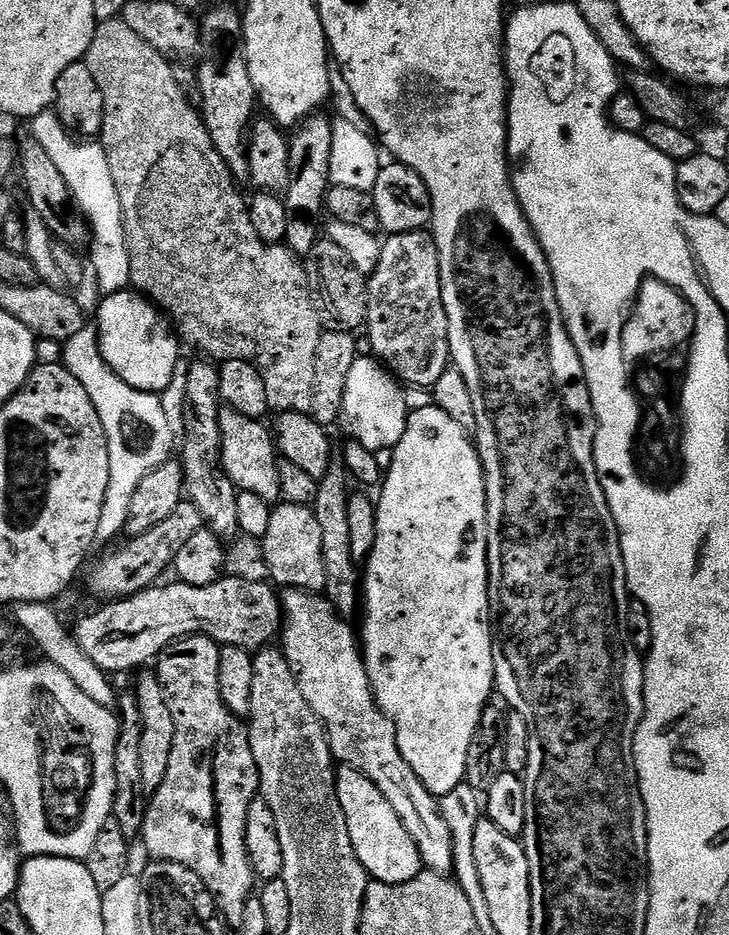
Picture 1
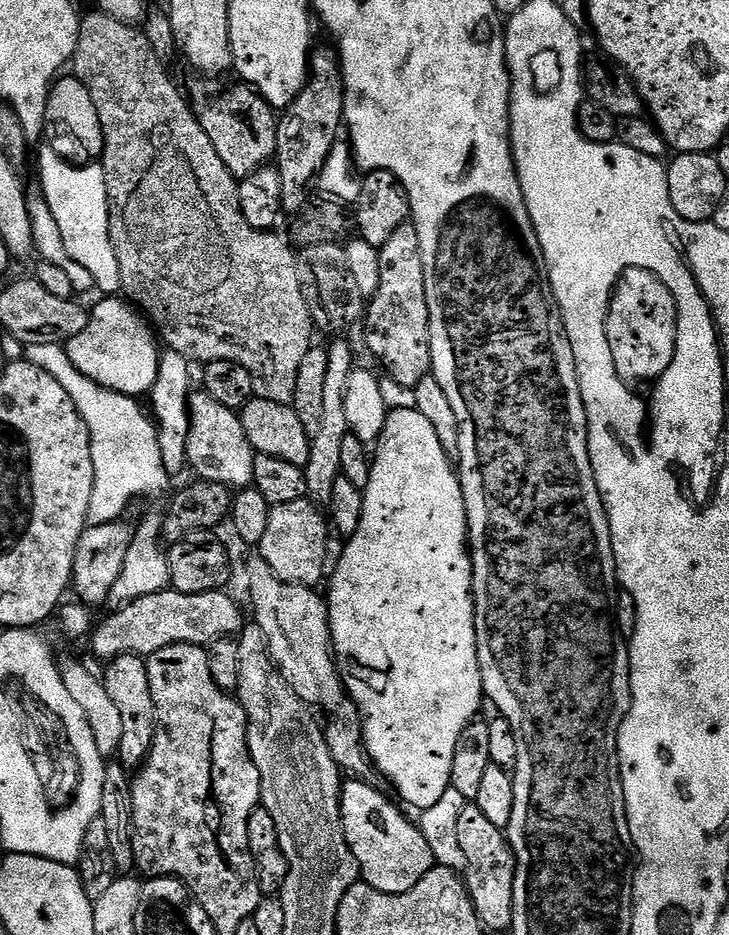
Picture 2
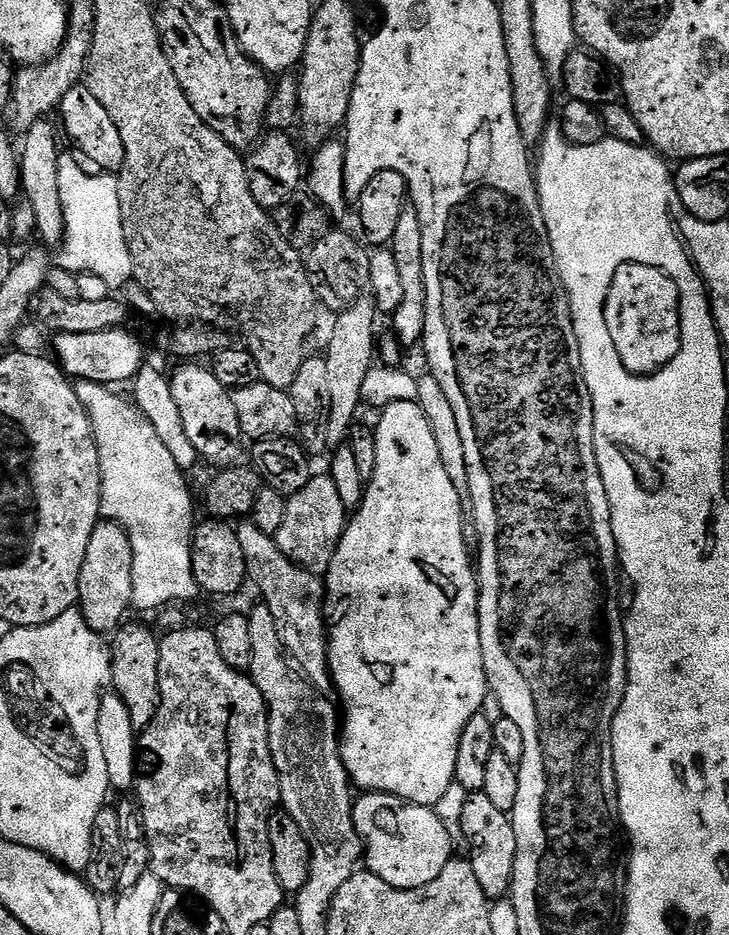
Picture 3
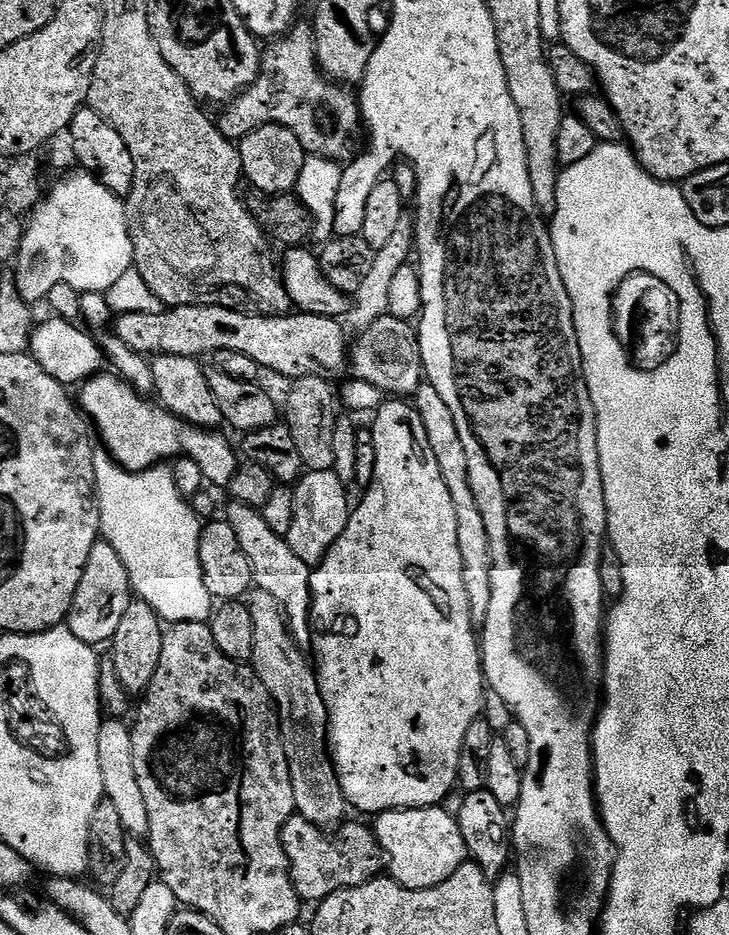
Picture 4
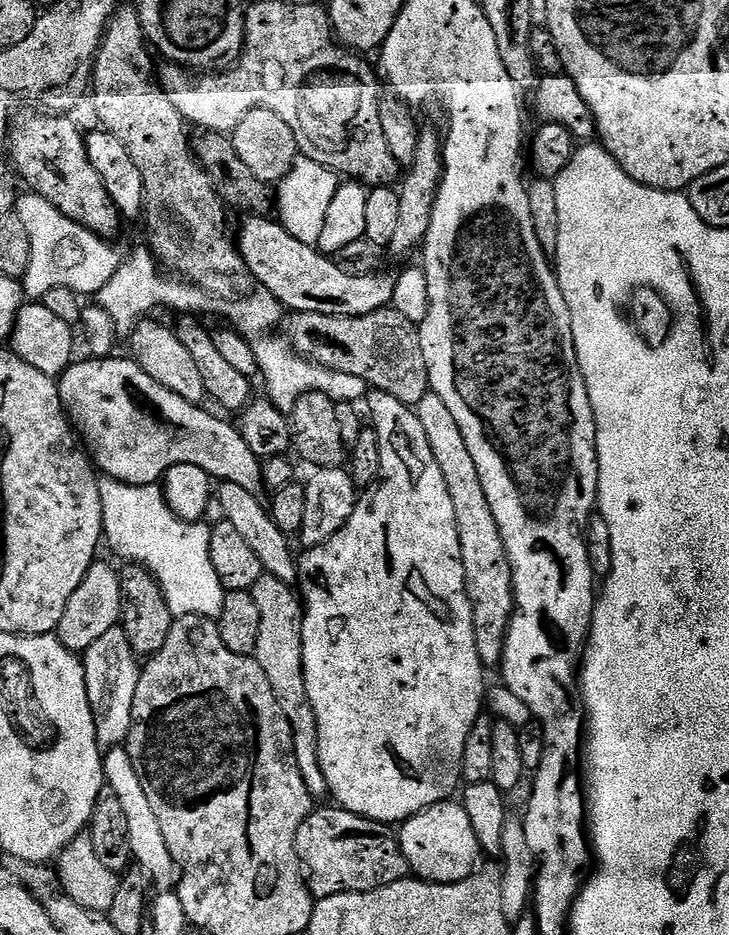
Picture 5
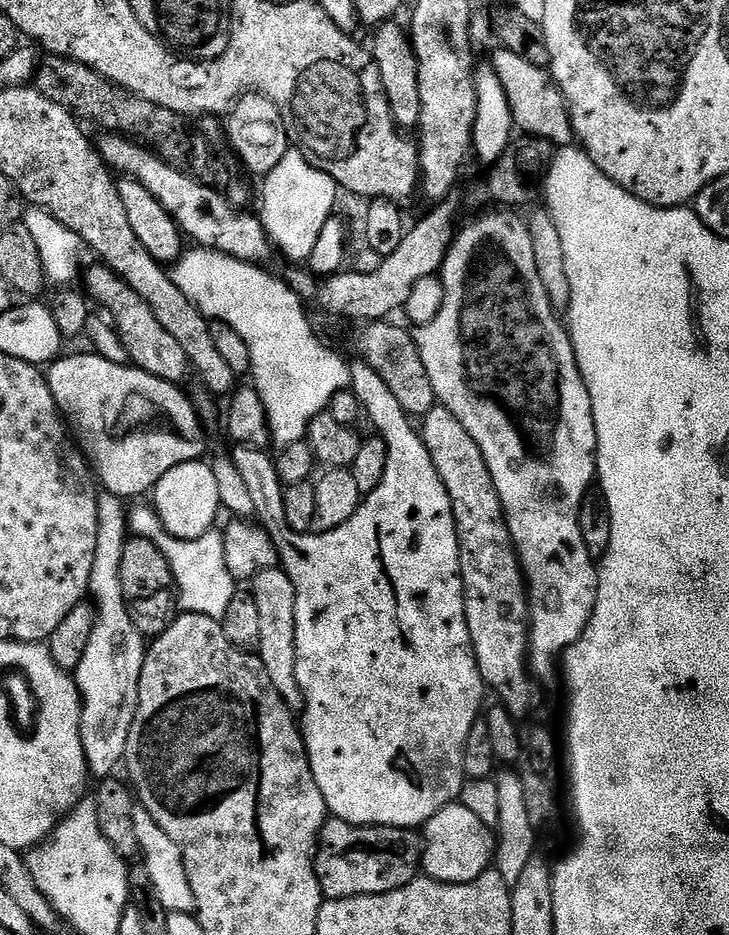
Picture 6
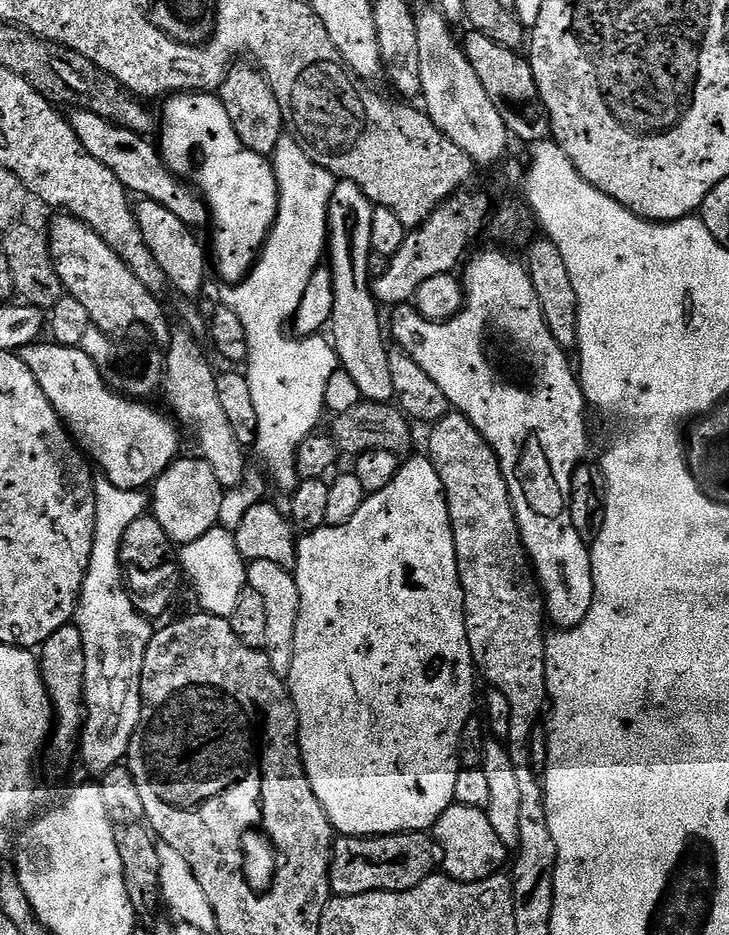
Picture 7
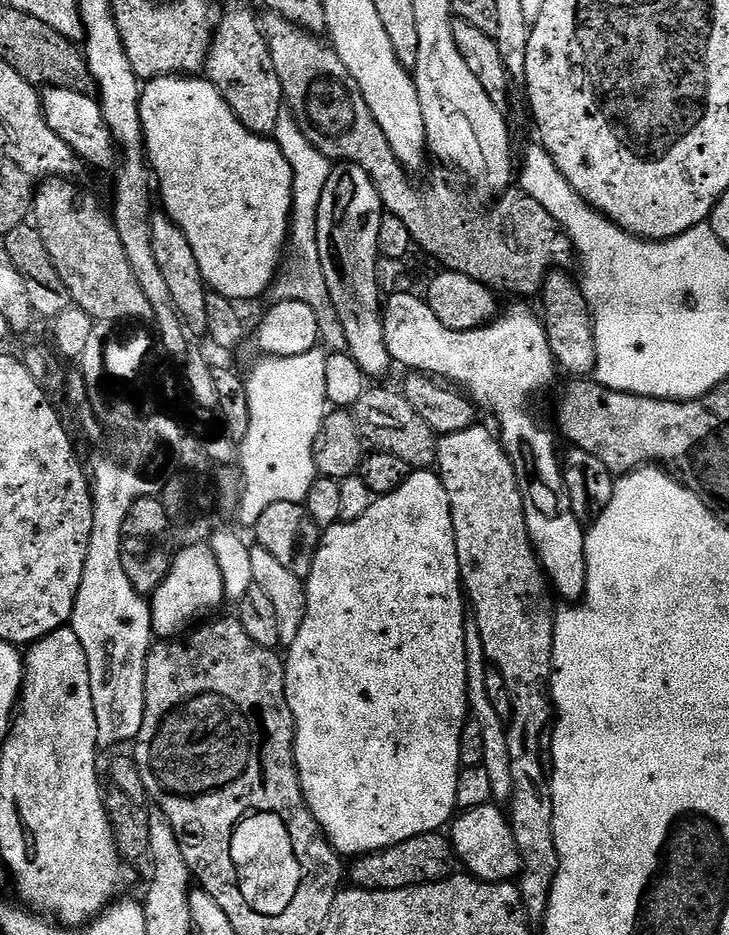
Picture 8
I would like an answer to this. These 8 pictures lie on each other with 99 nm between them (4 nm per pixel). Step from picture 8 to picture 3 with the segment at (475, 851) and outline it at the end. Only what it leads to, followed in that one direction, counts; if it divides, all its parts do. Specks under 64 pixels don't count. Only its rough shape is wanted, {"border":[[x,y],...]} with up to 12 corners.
{"border":[[361,795],[367,871],[421,888],[454,859],[431,807]]}

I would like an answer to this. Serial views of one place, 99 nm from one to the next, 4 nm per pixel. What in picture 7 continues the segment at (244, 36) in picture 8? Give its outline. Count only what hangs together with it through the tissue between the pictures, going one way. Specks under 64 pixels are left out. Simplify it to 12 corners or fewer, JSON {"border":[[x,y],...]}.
{"border":[[237,62],[218,95],[242,146],[271,157],[286,134],[264,73]]}

